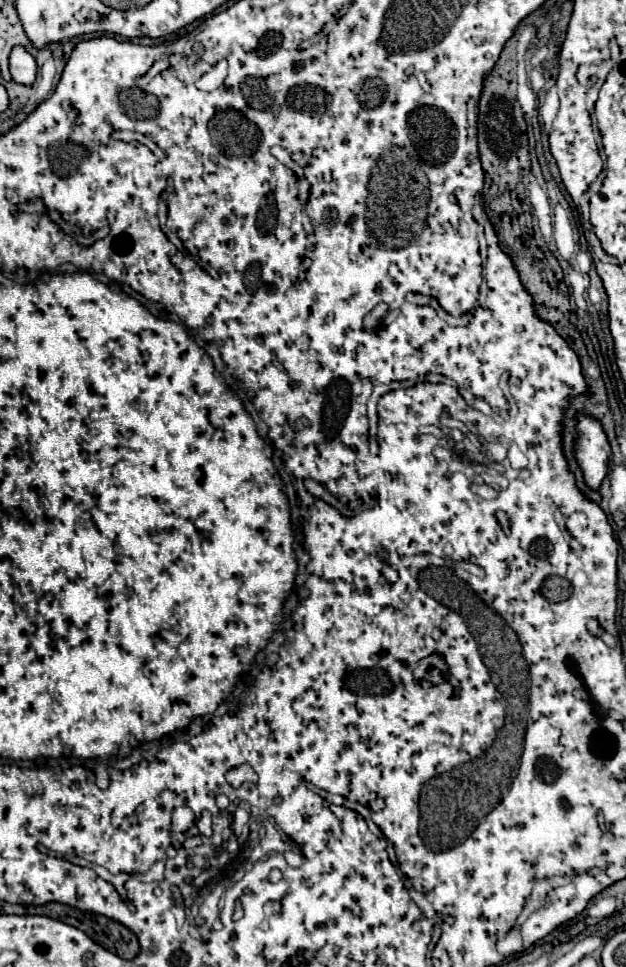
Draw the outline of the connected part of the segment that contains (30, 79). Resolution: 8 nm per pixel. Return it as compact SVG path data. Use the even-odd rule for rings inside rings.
M14 47L10 55L10 75L20 85L32 85L36 79L38 67L34 57L24 47Z

